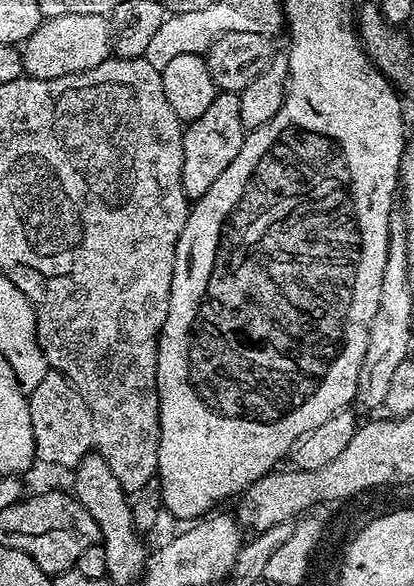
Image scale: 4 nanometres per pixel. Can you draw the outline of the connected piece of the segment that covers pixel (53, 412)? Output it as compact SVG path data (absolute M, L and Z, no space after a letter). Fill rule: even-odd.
M48 371L45 379L37 383L37 387L29 390L27 399L29 419L33 423L33 443L35 456L47 465L60 465L67 471L74 470L87 453L92 452L95 445L93 431L93 415L75 390L75 385L61 373Z

